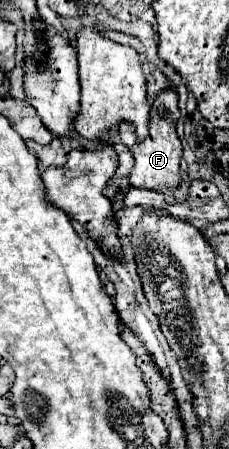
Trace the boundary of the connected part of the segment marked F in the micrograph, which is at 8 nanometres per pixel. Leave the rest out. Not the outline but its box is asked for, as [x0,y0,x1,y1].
[119,90,181,190]

